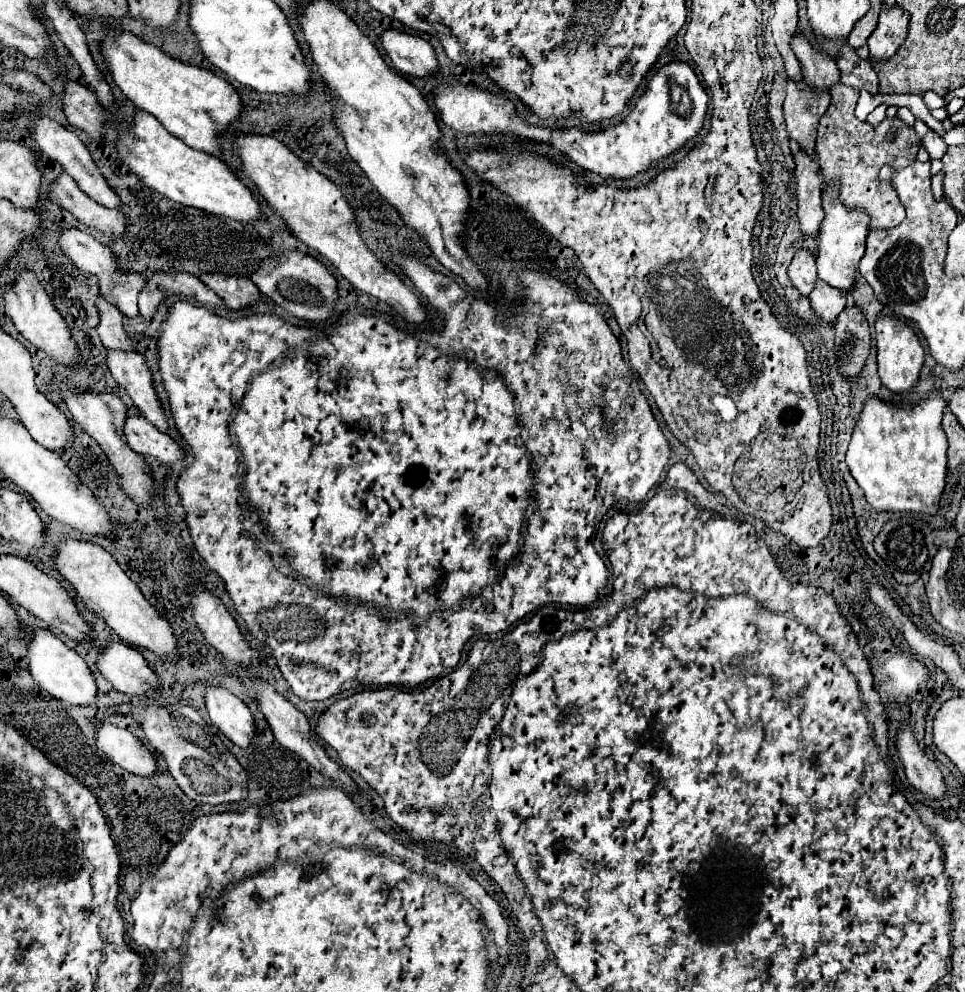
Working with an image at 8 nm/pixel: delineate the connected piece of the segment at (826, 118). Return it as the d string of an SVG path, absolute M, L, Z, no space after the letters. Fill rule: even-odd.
M839 84L831 92L831 106L819 120L815 156L819 162L819 172L825 184L839 182L839 200L847 208L863 210L869 216L869 230L889 230L905 220L905 208L899 204L897 194L889 184L881 184L877 174L883 164L893 168L903 168L915 162L919 150L919 136L899 118L885 118L881 124L871 126L855 116L855 106L859 100L859 90L853 86Z

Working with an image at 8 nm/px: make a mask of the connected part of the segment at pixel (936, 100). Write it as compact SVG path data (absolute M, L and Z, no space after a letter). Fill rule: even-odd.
M932 91L926 92L922 96L922 98L923 98L926 106L929 108L929 110L933 110L936 108L941 108L941 107L946 108L946 106L947 106L947 103L945 102L945 100Z

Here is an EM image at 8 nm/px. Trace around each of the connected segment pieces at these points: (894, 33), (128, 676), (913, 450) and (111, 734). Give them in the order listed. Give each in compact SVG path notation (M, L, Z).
M883 6L883 12L879 14L879 24L867 40L869 62L881 62L881 60L887 60L889 56L893 56L905 40L907 24L909 24L909 18L901 8L895 6L895 8L887 10Z
M111 640L99 652L97 668L115 690L125 694L143 696L159 686L159 680L149 670L143 654L137 648L117 640Z
M933 394L921 404L907 408L885 404L875 398L865 404L847 448L847 466L851 470L851 476L857 480L859 488L865 492L865 498L873 510L881 512L881 508L893 508L893 512L897 512L895 508L901 508L903 512L925 512L929 516L937 514L939 498L943 494L947 476L949 444L941 428L941 416L945 408L947 404L939 394Z
M95 722L95 744L113 764L133 774L149 776L155 772L153 754L129 730L109 722Z

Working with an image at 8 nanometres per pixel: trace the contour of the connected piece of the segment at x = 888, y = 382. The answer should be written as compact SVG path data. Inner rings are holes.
M879 318L875 322L875 340L877 340L877 366L879 378L885 388L893 394L907 396L919 382L919 372L923 366L923 348L913 328L899 318Z

